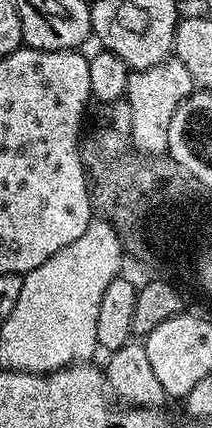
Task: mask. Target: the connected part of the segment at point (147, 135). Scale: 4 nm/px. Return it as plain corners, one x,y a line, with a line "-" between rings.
167,59
156,63
156,67
147,69
135,69
128,79
125,98
132,107
132,129
128,134
129,140
134,140
133,148
140,153
165,154
168,150
168,127
172,127
172,115
176,115
176,107
185,97
195,92
196,86
192,74
188,72
184,63
176,59

